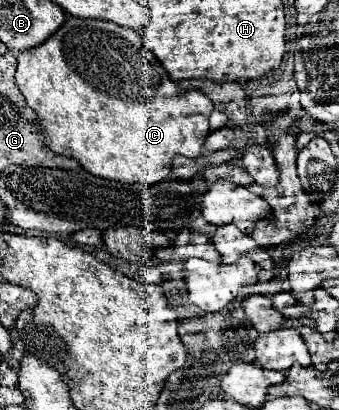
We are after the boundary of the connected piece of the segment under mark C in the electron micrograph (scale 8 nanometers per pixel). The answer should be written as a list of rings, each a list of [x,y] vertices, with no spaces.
[[[68,16],[66,22],[58,28],[58,32],[54,32],[46,42],[42,42],[40,46],[28,48],[28,50],[20,50],[18,52],[18,70],[16,70],[16,82],[20,92],[26,96],[26,102],[30,104],[30,108],[34,108],[38,112],[40,118],[40,130],[42,136],[48,144],[50,150],[68,156],[68,158],[76,158],[88,172],[108,178],[108,180],[118,180],[118,182],[130,182],[130,184],[146,184],[152,186],[156,182],[162,182],[168,178],[170,174],[170,164],[172,158],[176,154],[184,154],[188,158],[198,158],[202,154],[202,146],[204,140],[210,132],[208,128],[208,116],[214,110],[212,100],[196,88],[188,88],[184,92],[180,92],[178,82],[170,80],[166,76],[166,70],[162,68],[162,64],[156,60],[156,56],[142,44],[142,38],[138,32],[134,32],[132,28],[124,28],[118,26],[114,22],[106,22],[106,20],[84,20],[84,18],[76,18],[76,16]]]

